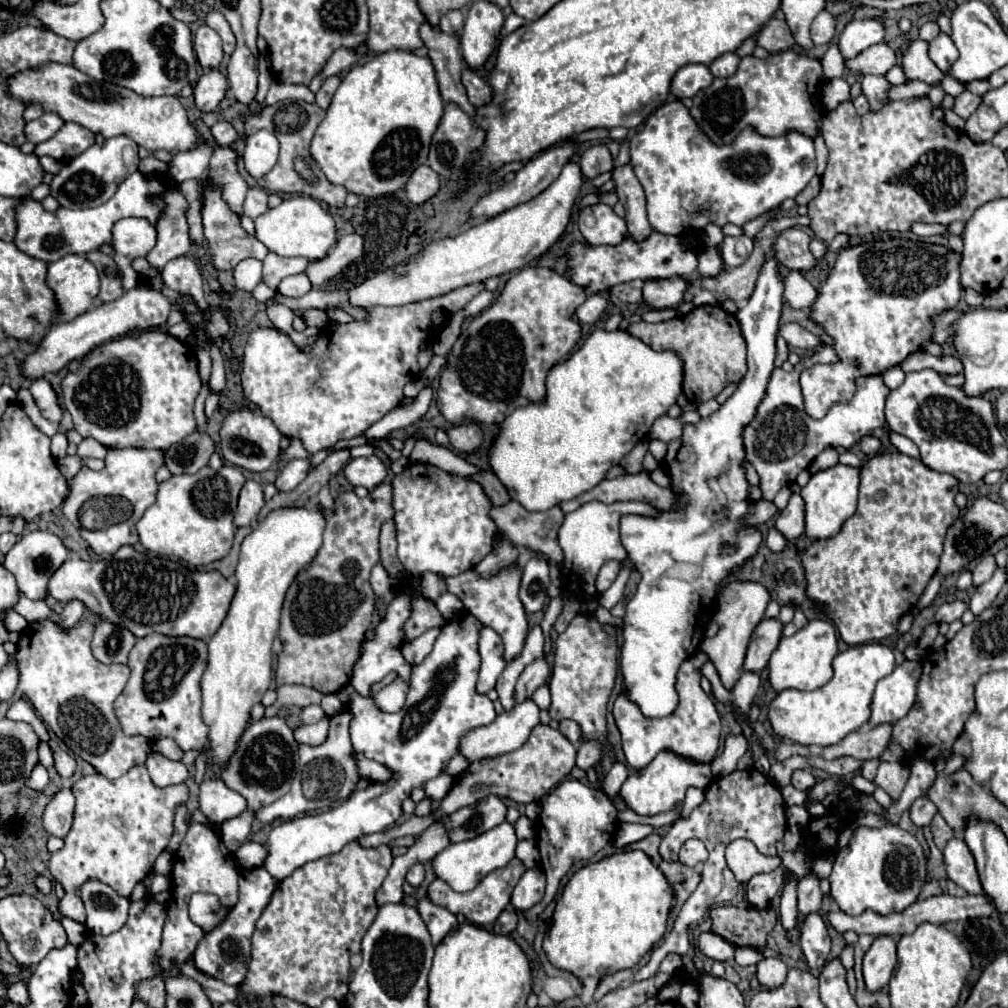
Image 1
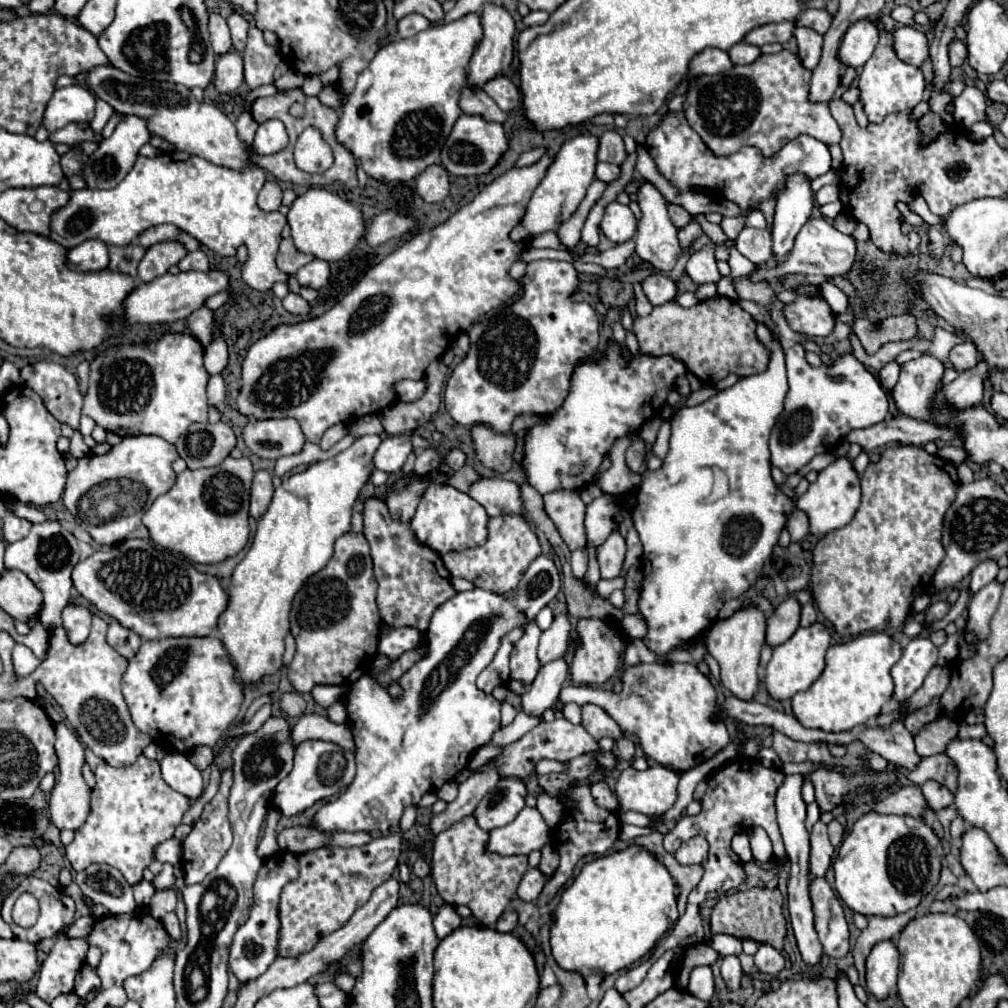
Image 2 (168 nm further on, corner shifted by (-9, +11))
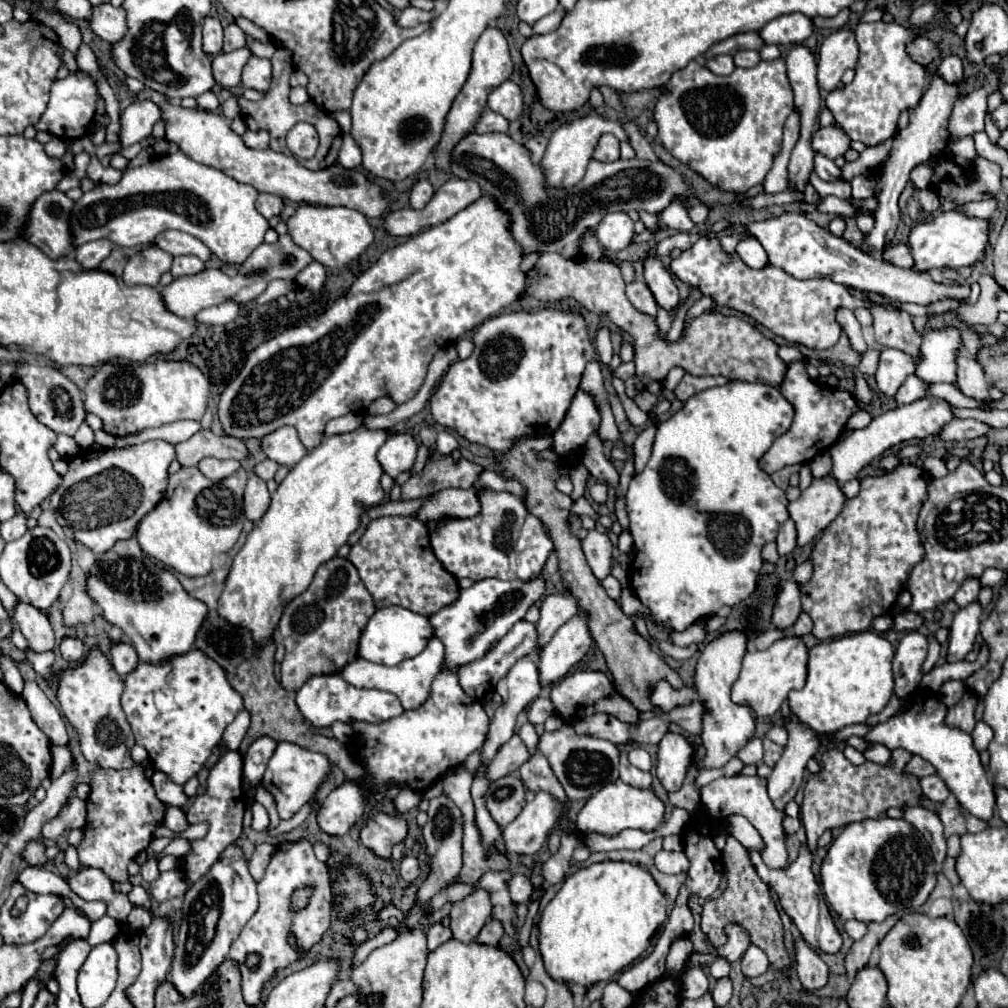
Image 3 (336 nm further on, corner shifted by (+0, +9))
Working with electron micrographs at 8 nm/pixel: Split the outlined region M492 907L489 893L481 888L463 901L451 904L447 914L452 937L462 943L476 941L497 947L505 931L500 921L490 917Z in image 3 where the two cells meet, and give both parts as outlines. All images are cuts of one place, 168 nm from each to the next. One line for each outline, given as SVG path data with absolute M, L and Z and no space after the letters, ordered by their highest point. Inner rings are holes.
M479 889L463 901L451 904L447 913L452 937L462 943L472 943L478 938L485 921L491 916L493 905L486 890Z
M490 917L482 926L482 930L480 931L480 934L478 934L476 942L482 943L482 945L497 947L499 941L501 941L500 939L505 935L504 933L505 931L501 922Z

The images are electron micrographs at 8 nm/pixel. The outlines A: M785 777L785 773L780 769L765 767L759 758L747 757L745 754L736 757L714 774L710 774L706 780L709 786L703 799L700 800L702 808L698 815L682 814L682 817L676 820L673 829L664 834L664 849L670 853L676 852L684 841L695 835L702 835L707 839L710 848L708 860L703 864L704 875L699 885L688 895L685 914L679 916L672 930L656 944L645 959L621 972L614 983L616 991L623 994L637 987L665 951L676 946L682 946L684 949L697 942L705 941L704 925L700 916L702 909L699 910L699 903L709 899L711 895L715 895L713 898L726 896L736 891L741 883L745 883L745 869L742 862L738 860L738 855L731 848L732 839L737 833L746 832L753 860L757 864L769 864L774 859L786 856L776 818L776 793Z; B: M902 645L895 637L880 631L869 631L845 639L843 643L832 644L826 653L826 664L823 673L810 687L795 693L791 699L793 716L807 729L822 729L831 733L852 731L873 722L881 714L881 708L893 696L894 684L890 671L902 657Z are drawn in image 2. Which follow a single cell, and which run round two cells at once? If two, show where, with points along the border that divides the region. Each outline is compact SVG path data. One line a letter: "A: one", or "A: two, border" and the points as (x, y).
A: two, border (745, 831), (749, 827), (759, 826), (771, 842), (773, 859)
B: one

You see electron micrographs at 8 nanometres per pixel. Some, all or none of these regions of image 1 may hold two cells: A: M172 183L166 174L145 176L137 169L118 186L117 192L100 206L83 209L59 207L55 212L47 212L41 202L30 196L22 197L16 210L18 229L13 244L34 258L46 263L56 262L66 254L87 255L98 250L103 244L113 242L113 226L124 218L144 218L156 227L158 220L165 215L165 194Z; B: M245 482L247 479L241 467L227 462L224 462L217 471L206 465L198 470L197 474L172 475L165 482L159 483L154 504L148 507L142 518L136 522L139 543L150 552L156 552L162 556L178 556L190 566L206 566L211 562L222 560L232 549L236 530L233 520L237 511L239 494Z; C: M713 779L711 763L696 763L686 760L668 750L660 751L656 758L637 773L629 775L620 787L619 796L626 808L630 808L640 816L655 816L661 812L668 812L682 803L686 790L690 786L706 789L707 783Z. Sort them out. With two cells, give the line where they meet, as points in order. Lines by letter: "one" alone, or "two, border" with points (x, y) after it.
A: one
B: one
C: one

